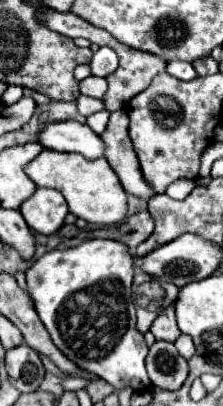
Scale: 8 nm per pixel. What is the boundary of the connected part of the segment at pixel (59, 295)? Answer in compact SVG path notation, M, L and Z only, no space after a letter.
M85 240L77 248L67 250L51 250L41 256L27 270L27 290L35 302L35 310L41 316L47 332L51 334L53 344L79 368L85 368L99 378L107 380L117 390L131 386L133 390L151 390L153 384L145 370L147 344L143 334L135 328L135 306L131 296L133 282L133 256L129 248L115 240Z

